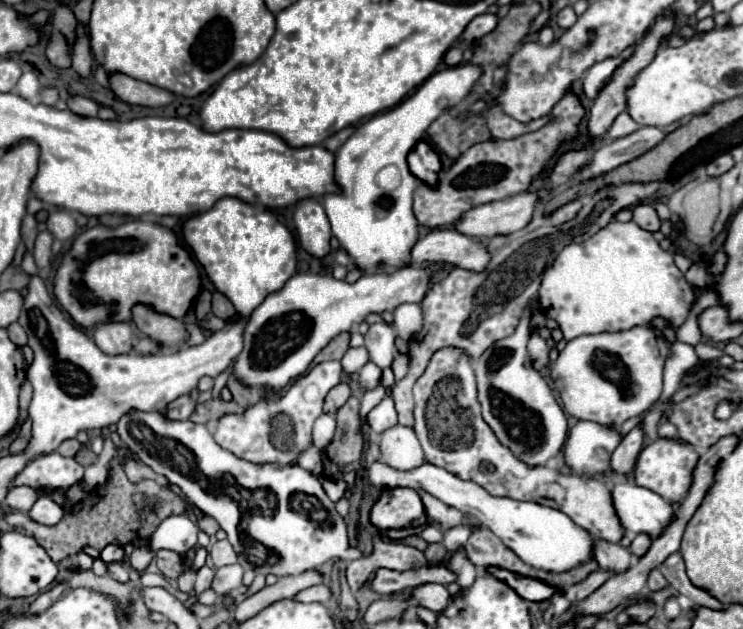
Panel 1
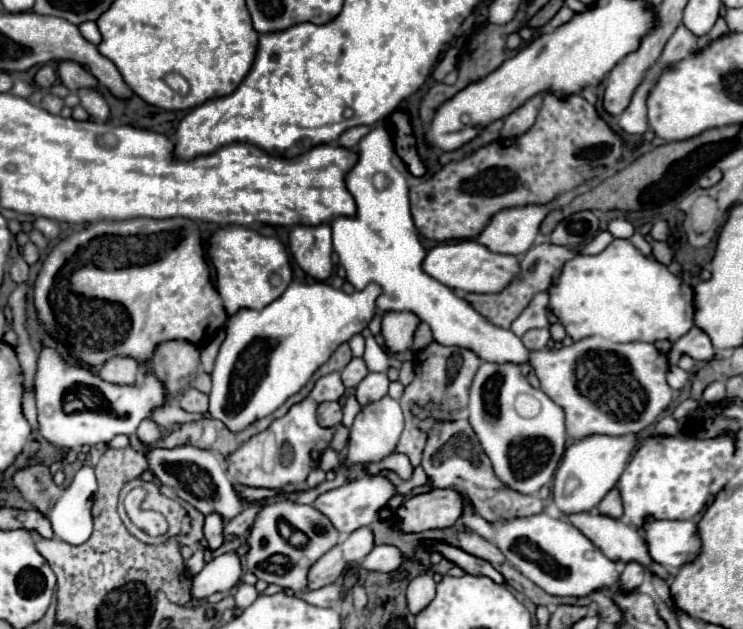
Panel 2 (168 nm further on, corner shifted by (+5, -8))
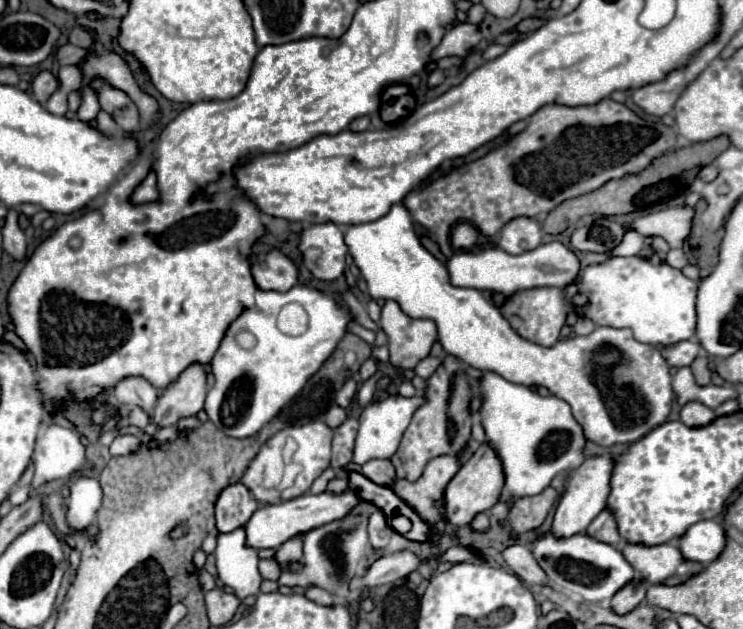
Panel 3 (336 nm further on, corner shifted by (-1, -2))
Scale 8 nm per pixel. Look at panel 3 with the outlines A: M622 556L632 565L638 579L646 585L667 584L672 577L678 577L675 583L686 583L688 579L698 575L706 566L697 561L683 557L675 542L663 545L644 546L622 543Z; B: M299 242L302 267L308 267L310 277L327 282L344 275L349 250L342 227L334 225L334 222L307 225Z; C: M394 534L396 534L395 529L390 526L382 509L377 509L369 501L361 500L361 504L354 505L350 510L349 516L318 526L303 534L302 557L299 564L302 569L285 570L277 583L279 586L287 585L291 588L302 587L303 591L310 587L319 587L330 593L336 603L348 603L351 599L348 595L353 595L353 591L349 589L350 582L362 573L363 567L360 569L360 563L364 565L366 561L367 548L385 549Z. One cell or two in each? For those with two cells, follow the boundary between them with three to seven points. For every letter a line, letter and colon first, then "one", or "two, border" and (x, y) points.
A: one
B: one
C: two, border (376, 509), (368, 517), (367, 535), (370, 546)

